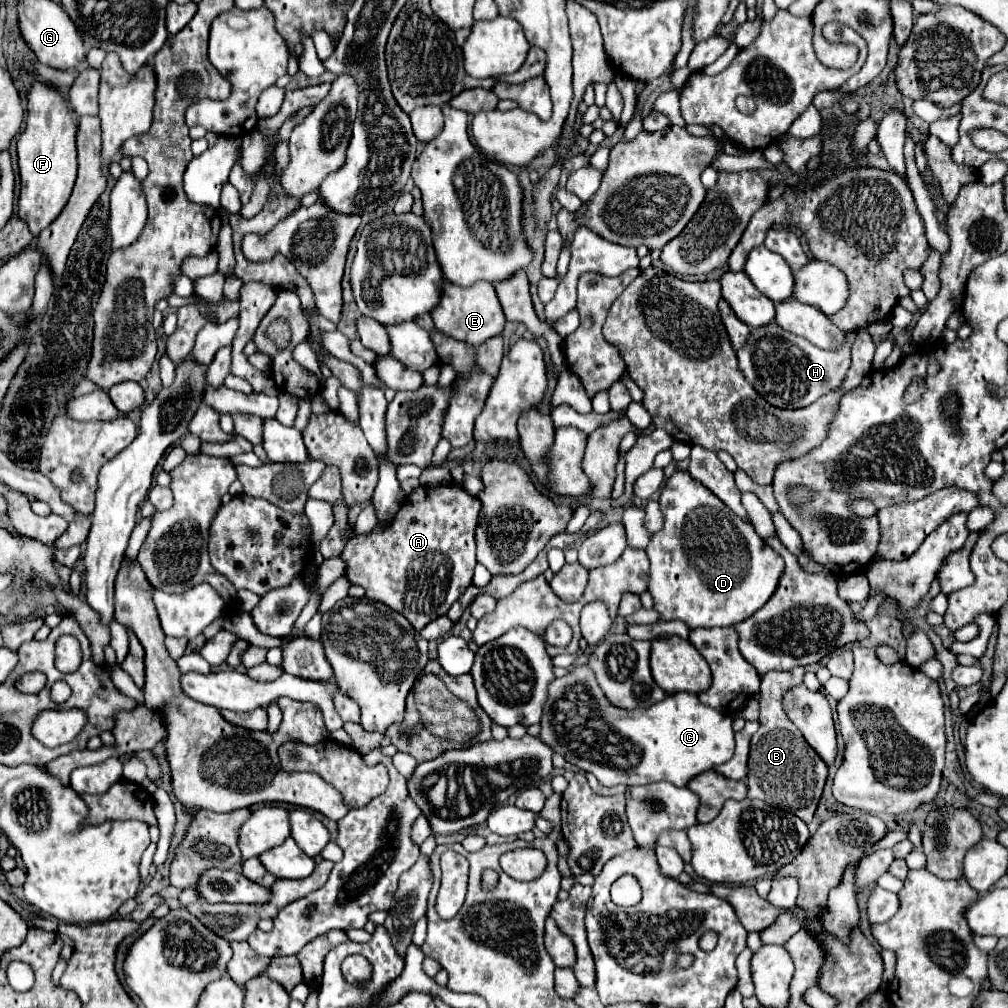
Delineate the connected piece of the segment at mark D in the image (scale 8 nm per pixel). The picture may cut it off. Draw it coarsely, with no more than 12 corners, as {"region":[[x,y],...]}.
{"region":[[689,471],[645,551],[661,621],[729,627],[785,563]]}

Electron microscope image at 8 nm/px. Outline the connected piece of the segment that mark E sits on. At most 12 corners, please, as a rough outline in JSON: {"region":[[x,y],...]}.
{"region":[[445,283],[437,331],[473,347],[505,329],[495,287]]}

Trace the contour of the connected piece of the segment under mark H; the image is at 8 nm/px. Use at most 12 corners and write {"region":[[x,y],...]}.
{"region":[[777,323],[739,367],[771,405],[799,409],[841,385],[851,343],[823,351]]}

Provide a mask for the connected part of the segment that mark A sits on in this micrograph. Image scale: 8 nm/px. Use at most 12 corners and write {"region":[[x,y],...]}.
{"region":[[417,487],[349,525],[345,579],[415,631],[471,585],[477,497]]}

